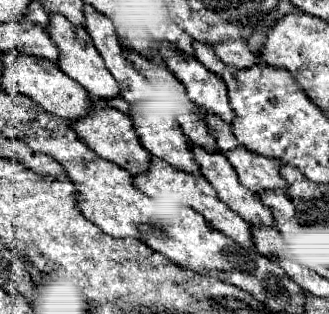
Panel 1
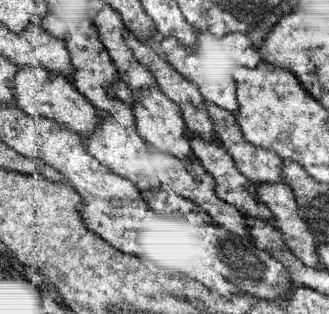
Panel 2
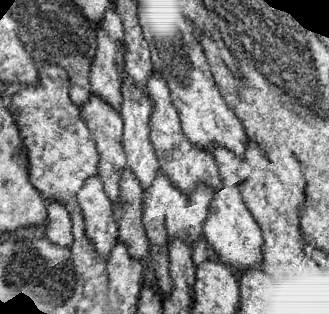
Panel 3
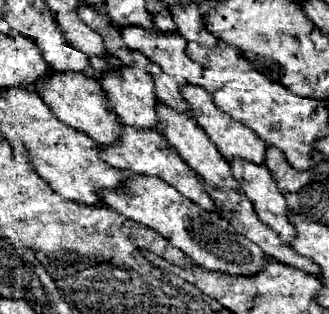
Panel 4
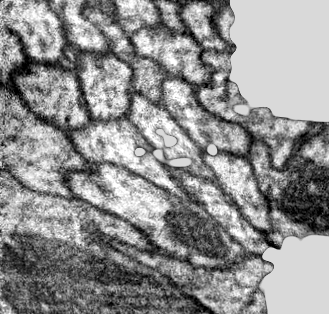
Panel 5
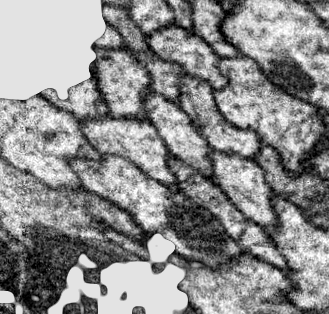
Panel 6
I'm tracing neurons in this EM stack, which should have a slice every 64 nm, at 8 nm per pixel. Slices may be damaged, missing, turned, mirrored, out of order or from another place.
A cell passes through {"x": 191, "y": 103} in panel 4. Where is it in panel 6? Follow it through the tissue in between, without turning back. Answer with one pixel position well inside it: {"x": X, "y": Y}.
{"x": 197, "y": 99}

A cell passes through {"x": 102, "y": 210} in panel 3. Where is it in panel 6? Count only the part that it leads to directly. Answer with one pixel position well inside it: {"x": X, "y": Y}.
{"x": 175, "y": 43}

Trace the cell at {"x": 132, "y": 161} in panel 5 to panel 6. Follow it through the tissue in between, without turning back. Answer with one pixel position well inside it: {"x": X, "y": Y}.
{"x": 137, "y": 140}

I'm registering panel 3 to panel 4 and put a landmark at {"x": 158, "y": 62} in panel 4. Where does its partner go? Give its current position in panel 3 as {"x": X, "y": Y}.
{"x": 112, "y": 223}

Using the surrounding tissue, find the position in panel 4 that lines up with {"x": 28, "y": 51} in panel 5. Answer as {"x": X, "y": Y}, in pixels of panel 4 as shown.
{"x": 40, "y": 55}

